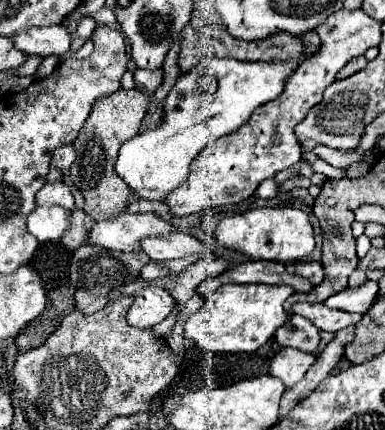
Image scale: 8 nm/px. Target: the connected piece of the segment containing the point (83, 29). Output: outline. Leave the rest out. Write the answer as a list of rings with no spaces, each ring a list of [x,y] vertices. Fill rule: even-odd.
[[[84,17],[84,19],[80,19],[78,21],[78,37],[80,39],[90,39],[90,35],[92,35],[92,31],[94,31],[94,27],[96,27],[96,21],[94,19],[90,19],[90,17]]]

